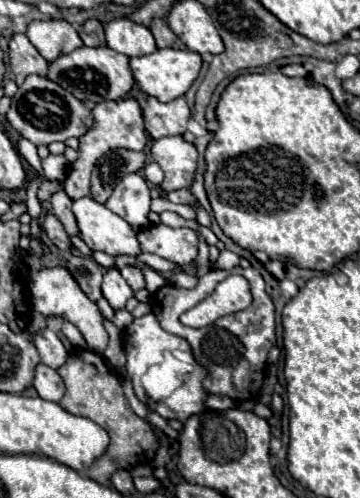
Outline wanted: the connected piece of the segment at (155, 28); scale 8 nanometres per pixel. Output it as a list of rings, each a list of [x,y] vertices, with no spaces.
[[[154,19],[150,23],[150,31],[156,39],[158,47],[172,47],[172,49],[186,49],[186,45],[170,31],[170,27],[166,25],[164,19]]]

